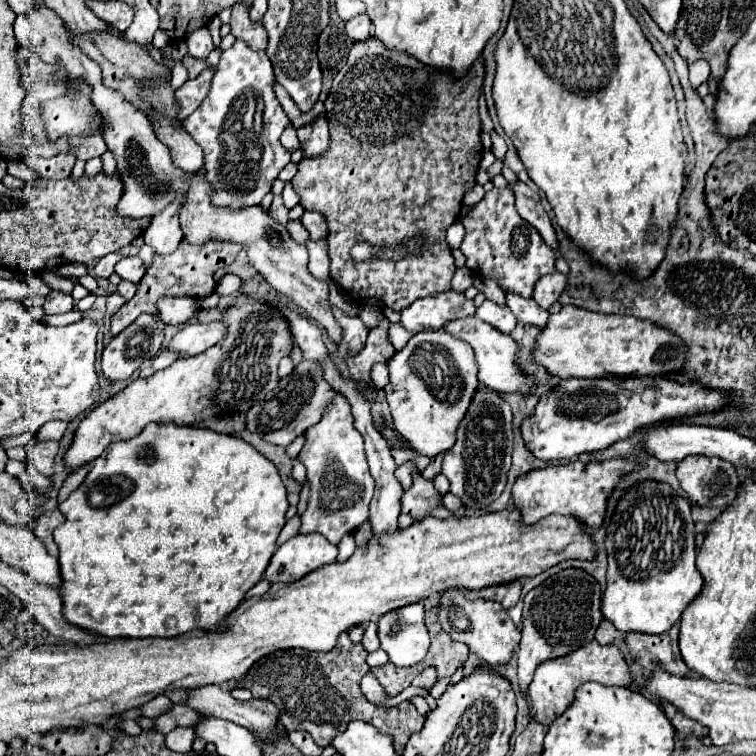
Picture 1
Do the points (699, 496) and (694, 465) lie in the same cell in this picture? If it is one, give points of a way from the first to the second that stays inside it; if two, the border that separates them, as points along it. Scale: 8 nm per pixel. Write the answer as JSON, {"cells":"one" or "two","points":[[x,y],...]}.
{"cells":"one","points":[[695,475]]}

